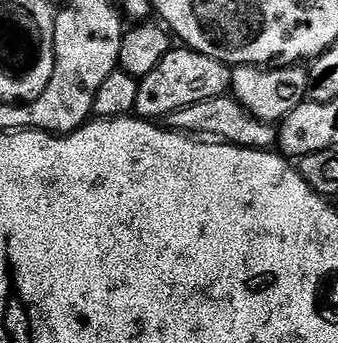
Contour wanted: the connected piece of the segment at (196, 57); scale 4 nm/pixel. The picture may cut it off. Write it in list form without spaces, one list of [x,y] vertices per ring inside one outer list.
[[[173,47],[167,55],[163,55],[163,59],[159,59],[155,71],[140,78],[140,83],[136,116],[163,119],[169,113],[191,107],[191,103],[226,96],[233,83],[233,69],[219,59],[211,59],[211,55],[203,55],[188,47]]]

